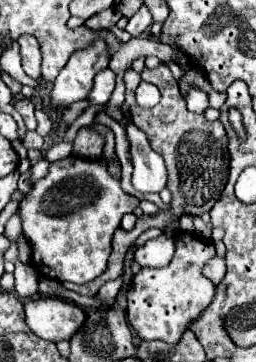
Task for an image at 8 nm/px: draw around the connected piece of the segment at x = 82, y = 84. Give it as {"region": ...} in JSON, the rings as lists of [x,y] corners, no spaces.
{"region":[[[96,38],[94,44],[90,44],[88,48],[74,52],[74,56],[70,56],[68,64],[60,70],[58,78],[54,80],[52,104],[60,108],[88,98],[88,92],[94,84],[94,76],[100,70],[104,70],[108,62],[110,50],[102,38]]]}

